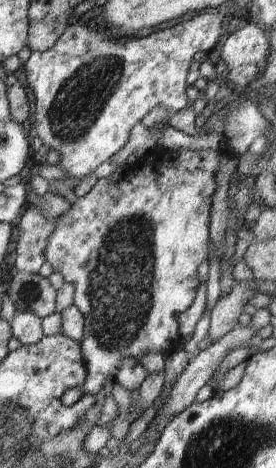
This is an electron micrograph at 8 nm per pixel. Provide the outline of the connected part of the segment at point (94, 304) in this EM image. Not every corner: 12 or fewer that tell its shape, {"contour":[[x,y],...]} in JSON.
{"contour":[[220,153],[146,154],[61,214],[85,394],[179,349]]}

